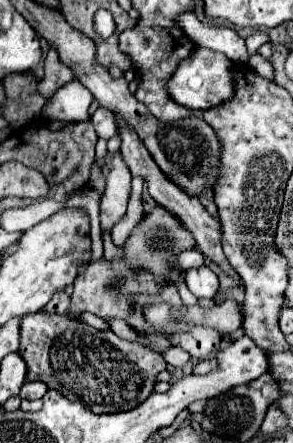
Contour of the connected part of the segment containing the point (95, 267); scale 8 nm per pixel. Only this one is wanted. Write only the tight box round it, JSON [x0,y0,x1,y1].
[67,206,195,320]

